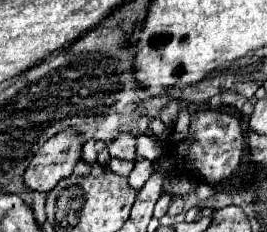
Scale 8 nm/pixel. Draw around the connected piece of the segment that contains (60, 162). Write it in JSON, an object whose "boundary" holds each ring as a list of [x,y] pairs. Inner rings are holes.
{"boundary":[[[74,128],[52,136],[30,160],[24,172],[24,184],[32,192],[50,192],[60,180],[72,174],[80,154],[80,136]]]}

